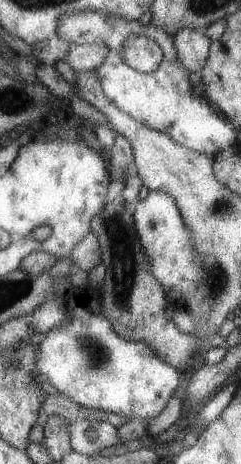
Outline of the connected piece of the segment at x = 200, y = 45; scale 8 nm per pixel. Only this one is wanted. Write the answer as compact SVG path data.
M183 27L174 34L174 45L178 52L178 61L192 74L202 70L212 42L205 36L204 30L191 30Z

